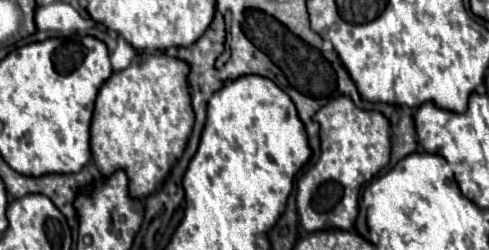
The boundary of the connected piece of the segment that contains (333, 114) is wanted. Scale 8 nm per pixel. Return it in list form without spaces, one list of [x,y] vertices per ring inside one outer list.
[[[337,97],[329,101],[319,113],[315,113],[319,123],[319,139],[321,139],[321,157],[297,183],[297,211],[299,221],[305,231],[323,231],[323,229],[353,229],[357,217],[357,201],[363,185],[371,181],[381,167],[389,163],[389,121],[377,111],[361,111],[349,97]]]

